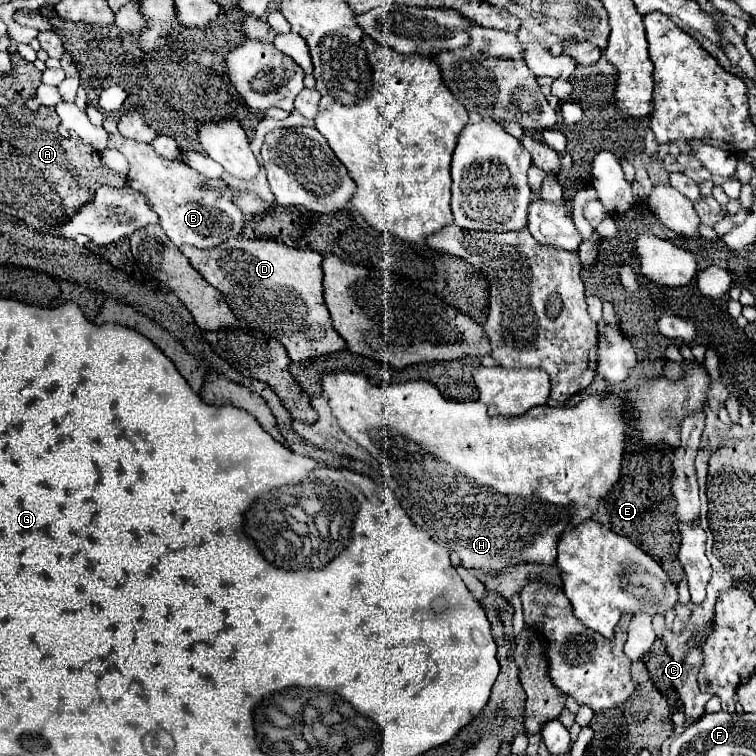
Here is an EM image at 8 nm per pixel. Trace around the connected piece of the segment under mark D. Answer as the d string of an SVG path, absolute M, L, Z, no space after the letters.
M241 236L229 238L209 250L195 246L181 246L179 250L189 258L191 266L225 296L241 328L259 330L279 340L293 362L345 350L345 340L331 328L323 300L323 256L319 252L291 248L271 238L249 240Z

